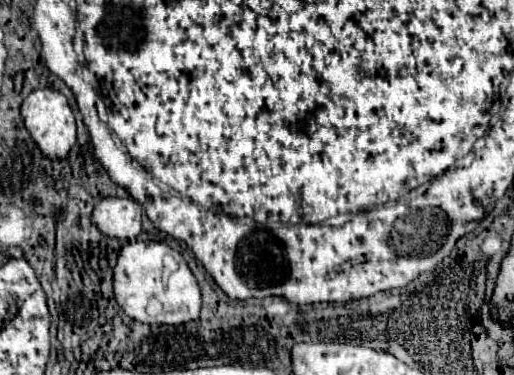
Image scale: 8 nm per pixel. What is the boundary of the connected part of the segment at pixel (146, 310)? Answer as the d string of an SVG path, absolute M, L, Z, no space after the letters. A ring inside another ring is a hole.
M134 241L120 249L118 263L114 267L114 299L122 307L122 311L140 323L164 323L164 325L180 325L188 321L196 321L200 315L200 287L192 271L180 253L170 249L158 241ZM172 253L178 261L178 271L170 281L162 281L162 259Z

